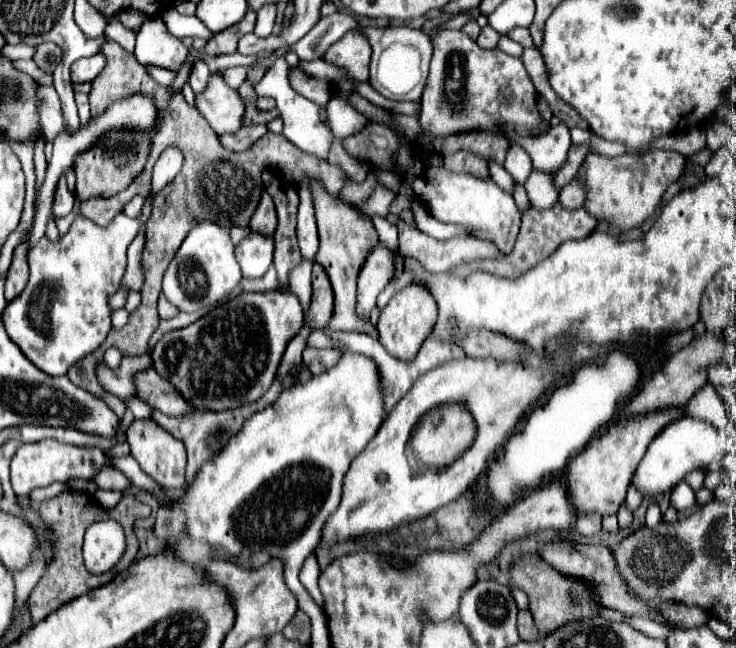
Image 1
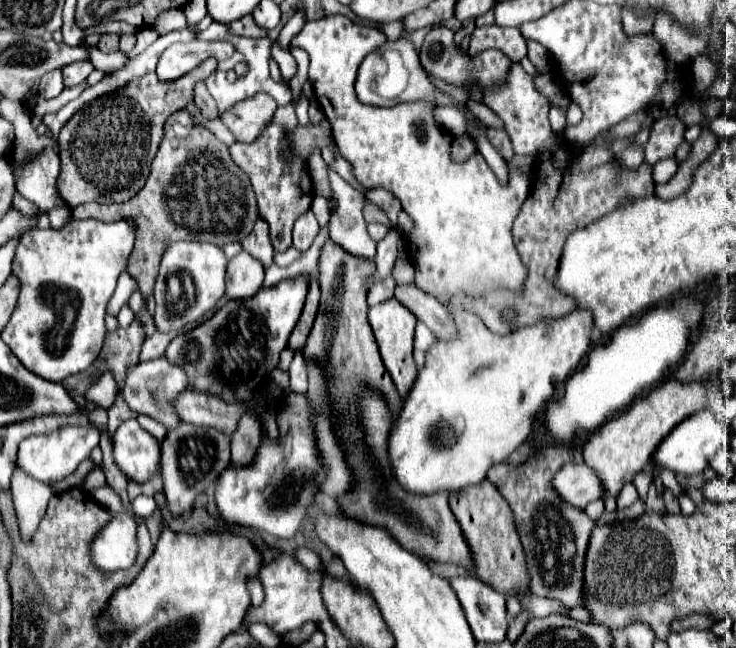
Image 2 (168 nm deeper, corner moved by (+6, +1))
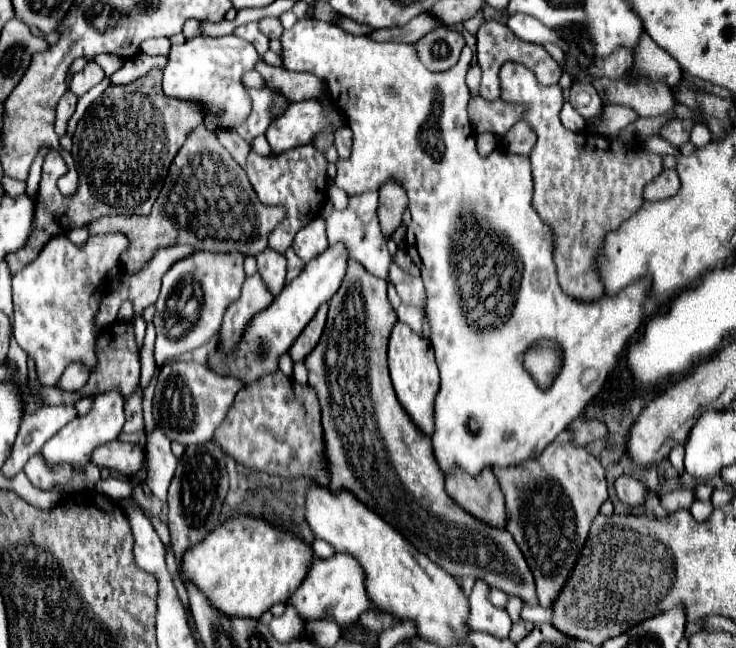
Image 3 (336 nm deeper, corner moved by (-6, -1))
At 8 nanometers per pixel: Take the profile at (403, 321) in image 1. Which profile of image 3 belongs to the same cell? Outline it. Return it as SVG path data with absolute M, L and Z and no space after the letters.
M396 321L392 333L390 333L390 345L388 345L388 365L390 375L394 383L394 391L402 403L404 409L412 415L412 421L426 433L432 435L432 403L436 397L436 391L440 387L438 379L438 367L434 361L432 345L418 333L414 333L406 323Z

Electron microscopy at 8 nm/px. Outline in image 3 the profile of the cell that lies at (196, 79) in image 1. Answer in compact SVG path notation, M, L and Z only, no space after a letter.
M222 129L222 133L216 133L216 135L222 141L222 145L230 151L230 155L244 167L246 155L250 151L250 145L244 143L244 139L236 131L232 131L232 129L228 129L228 133L224 133L224 129Z

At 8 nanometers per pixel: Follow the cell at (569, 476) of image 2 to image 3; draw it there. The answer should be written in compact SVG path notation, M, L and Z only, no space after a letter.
M620 475L614 481L616 497L630 507L640 507L644 503L644 489L646 487L642 485L642 481L636 481L634 477L628 477L628 475Z

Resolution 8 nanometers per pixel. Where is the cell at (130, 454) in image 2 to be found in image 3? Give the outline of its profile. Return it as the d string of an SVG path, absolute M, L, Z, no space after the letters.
M116 439L116 441L96 449L96 455L92 455L92 461L98 467L116 469L122 475L132 477L144 469L146 451L144 451L144 447L140 447L136 443L122 443Z

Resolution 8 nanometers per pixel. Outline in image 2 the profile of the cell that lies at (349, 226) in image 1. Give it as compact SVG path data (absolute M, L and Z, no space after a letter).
M326 241L318 265L318 283L322 289L322 299L310 337L302 349L304 361L306 363L316 361L326 375L326 391L332 401L336 437L344 447L344 455L354 477L352 489L338 497L338 507L358 519L366 517L366 523L372 525L384 523L386 529L392 533L392 537L404 549L408 549L410 553L414 553L418 559L426 563L430 561L440 565L456 563L466 571L474 573L468 541L448 507L446 493L432 493L432 497L420 497L408 493L396 481L396 477L382 475L376 459L370 453L370 447L364 441L364 427L360 423L360 409L358 409L358 395L364 387L382 393L382 397L386 399L392 411L392 419L398 417L402 409L402 399L396 387L392 385L388 371L384 369L376 339L368 323L366 293L368 293L368 279L372 277L372 273L374 273L372 261L352 257L336 243Z

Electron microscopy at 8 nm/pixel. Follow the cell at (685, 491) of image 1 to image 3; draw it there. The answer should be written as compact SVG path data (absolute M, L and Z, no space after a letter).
M694 501L690 507L690 513L694 515L696 521L706 521L712 513L712 503L710 501Z

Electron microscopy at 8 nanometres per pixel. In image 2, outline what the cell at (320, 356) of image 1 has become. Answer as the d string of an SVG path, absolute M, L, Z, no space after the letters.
M300 351L294 353L288 375L290 375L290 391L292 393L306 393L308 391L308 367L306 367Z

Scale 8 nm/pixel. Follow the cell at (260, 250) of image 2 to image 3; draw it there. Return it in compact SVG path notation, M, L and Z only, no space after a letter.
M266 247L262 253L256 255L258 261L258 271L262 279L266 279L268 289L272 295L278 295L284 287L284 277L286 277L286 257L280 255L278 251Z

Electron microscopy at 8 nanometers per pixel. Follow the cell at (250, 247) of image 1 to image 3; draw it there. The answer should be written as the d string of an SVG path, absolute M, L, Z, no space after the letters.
M254 273L252 277L246 277L242 295L238 301L234 301L222 321L220 329L220 341L224 343L226 351L232 351L252 315L262 311L262 307L268 307L272 303L272 293L268 291L268 285L264 279L260 279L260 273Z

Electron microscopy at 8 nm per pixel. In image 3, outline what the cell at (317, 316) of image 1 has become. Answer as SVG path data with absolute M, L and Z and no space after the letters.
M324 303L316 315L312 317L312 321L306 325L306 329L302 331L302 335L294 341L294 345L290 347L290 357L294 359L294 363L298 361L304 361L306 355L316 347L320 335L322 335L322 329L324 329L324 323L326 323L326 313L328 313L328 303Z

